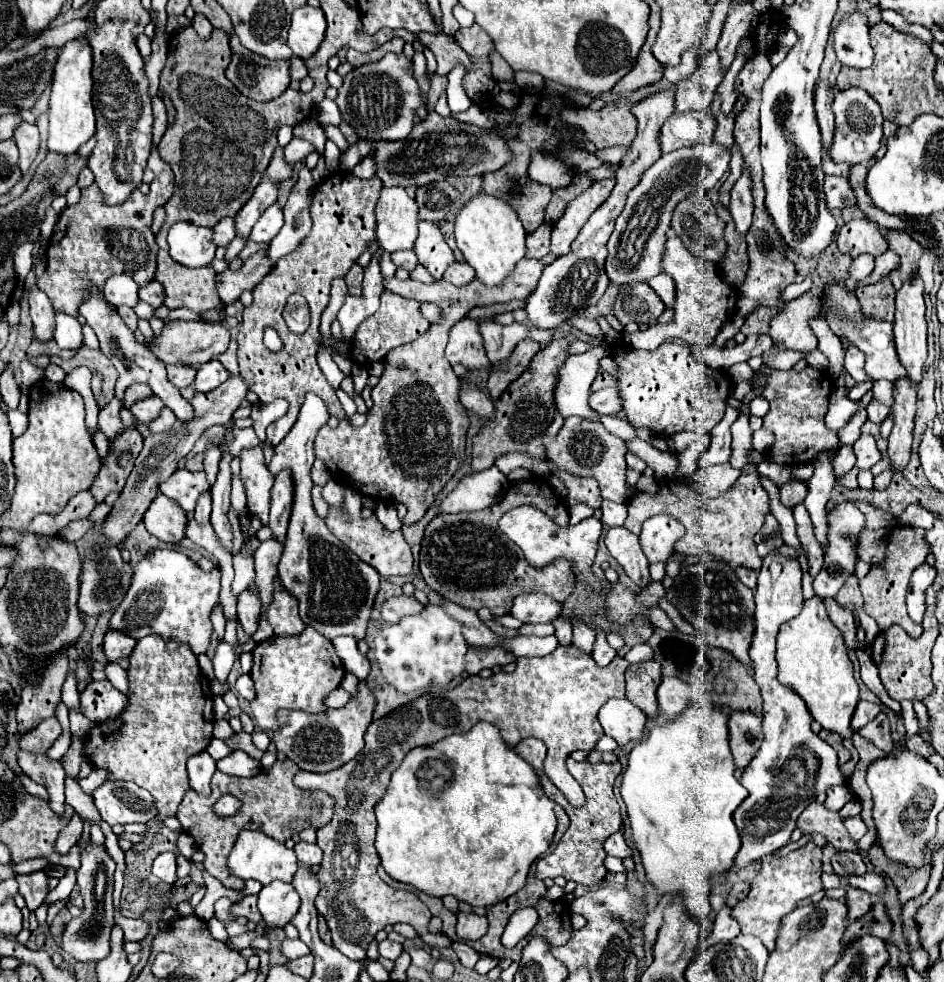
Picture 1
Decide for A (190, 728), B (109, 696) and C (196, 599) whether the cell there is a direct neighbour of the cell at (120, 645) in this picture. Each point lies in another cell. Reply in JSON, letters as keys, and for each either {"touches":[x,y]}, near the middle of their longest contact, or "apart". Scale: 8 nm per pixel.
{"A":{"touches":[133,648]},"B":"apart","C":{"touches":[123,634]}}

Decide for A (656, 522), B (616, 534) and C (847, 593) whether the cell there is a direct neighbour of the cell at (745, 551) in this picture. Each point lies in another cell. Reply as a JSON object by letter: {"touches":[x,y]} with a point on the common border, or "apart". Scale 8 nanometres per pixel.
{"A":{"touches":[669,516]},"B":{"touches":[630,529]},"C":"apart"}

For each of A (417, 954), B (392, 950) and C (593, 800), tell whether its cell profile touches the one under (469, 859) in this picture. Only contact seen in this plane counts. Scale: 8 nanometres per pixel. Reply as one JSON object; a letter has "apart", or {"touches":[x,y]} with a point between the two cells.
{"A":"apart","B":"apart","C":{"touches":[541,855]}}

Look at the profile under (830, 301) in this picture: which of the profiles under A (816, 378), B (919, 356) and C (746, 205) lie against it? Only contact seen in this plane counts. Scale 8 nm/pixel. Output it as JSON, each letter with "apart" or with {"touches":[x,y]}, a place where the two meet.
{"A":"apart","B":{"touches":[896,352]},"C":"apart"}

